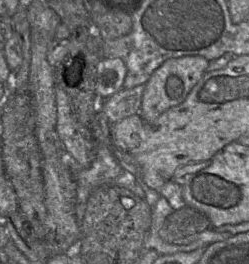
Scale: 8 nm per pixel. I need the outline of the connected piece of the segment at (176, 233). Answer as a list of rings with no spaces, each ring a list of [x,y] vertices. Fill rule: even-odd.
[[[185,206],[165,219],[159,230],[159,236],[168,244],[188,245],[210,227],[211,223],[204,214]]]

